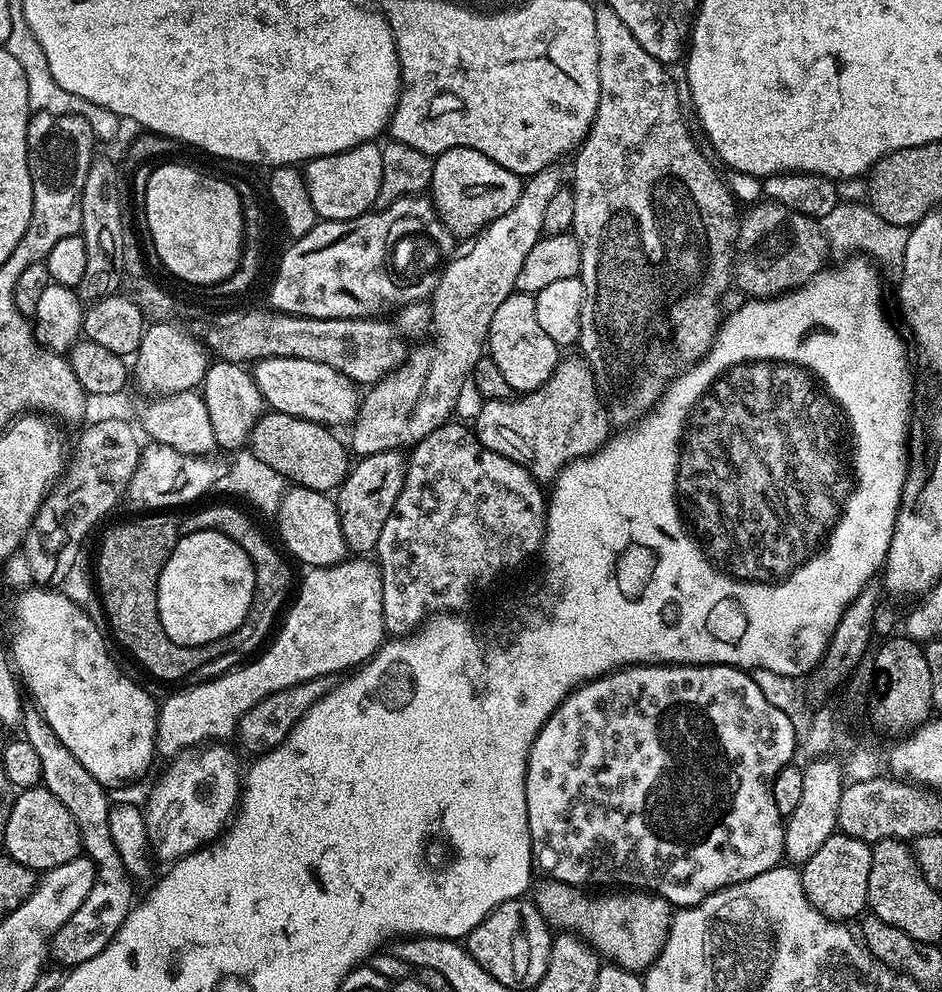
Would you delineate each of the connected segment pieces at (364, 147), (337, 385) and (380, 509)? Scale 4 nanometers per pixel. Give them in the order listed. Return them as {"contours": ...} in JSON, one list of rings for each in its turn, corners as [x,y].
{"contours":[[[[376,142],[359,144],[345,152],[319,156],[303,165],[304,181],[310,190],[310,202],[314,202],[314,210],[320,220],[349,220],[358,218],[369,211],[378,198],[378,190],[382,186],[382,154],[381,145]]],[[[266,358],[254,364],[256,385],[265,405],[273,412],[300,416],[316,424],[337,426],[351,425],[360,412],[362,392],[346,374],[322,362],[306,362],[302,358]]],[[[399,451],[379,452],[378,454],[361,456],[351,465],[348,477],[341,482],[334,496],[336,513],[342,526],[342,538],[346,538],[346,546],[349,553],[368,554],[375,549],[378,542],[378,534],[382,534],[382,526],[386,526],[386,518],[390,518],[390,514],[394,510],[394,502],[402,490],[405,467],[405,457]]]]}

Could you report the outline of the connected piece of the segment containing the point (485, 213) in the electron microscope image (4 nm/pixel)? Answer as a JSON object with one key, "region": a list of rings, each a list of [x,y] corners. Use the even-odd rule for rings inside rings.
{"region":[[[451,148],[442,153],[441,156],[435,157],[432,162],[430,203],[435,208],[440,221],[453,237],[475,237],[476,233],[481,232],[490,222],[494,222],[494,218],[502,218],[502,214],[506,214],[506,210],[510,210],[510,206],[514,206],[514,202],[518,202],[521,187],[521,177],[506,170],[506,166],[498,166],[498,162],[486,158],[486,154],[478,154],[478,150]]]}

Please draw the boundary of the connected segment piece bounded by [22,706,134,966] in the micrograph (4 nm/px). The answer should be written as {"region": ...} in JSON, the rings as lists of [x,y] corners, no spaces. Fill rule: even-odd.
{"region":[[[29,706],[29,708],[25,707],[23,709],[23,728],[23,739],[28,740],[30,746],[34,746],[34,751],[37,752],[38,758],[42,758],[43,787],[48,788],[50,794],[54,794],[54,798],[58,798],[58,802],[62,802],[62,806],[66,806],[66,810],[70,810],[70,818],[74,818],[78,822],[83,851],[92,857],[97,866],[96,881],[90,886],[90,894],[86,894],[82,906],[78,906],[78,910],[74,910],[74,914],[70,914],[70,918],[65,924],[50,936],[51,959],[56,959],[60,964],[75,966],[94,958],[94,954],[98,954],[104,949],[122,926],[122,922],[128,916],[128,911],[134,907],[134,899],[132,900],[133,877],[126,870],[118,850],[114,850],[114,838],[110,838],[108,810],[110,797],[104,793],[107,792],[105,785],[98,783],[94,778],[94,774],[90,774],[90,770],[86,770],[86,766],[82,766],[82,762],[78,762],[78,758],[74,758],[74,754],[70,754],[70,750],[66,750],[66,746],[62,746],[62,738],[58,738],[58,734],[54,734],[54,730],[46,722],[46,718],[40,713],[39,708]]]}

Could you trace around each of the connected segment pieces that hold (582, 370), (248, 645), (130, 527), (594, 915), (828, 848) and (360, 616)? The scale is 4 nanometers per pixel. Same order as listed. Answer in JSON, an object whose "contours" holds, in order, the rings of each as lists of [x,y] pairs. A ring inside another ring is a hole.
{"contours":[[[[561,359],[554,374],[533,392],[506,400],[485,400],[479,406],[474,431],[490,450],[502,452],[527,468],[541,482],[555,481],[573,460],[596,452],[610,438],[607,407],[600,408],[602,396],[588,361]]],[[[256,520],[248,524],[248,548],[246,550],[246,554],[252,552],[249,558],[254,566],[254,574],[256,575],[256,593],[252,596],[250,610],[246,614],[242,626],[238,626],[238,630],[234,630],[228,636],[223,636],[220,640],[220,648],[216,648],[216,652],[221,658],[227,658],[231,652],[253,651],[252,653],[255,653],[273,635],[274,629],[278,624],[278,617],[285,611],[286,605],[290,600],[290,593],[294,588],[291,566],[280,557],[281,549],[279,547],[276,549],[272,545],[273,541],[268,536],[260,540],[261,536],[265,534],[264,532],[259,534],[259,536],[256,536],[256,532],[252,532],[253,528],[257,525]],[[288,591],[290,591],[289,596]],[[276,615],[278,615],[277,620]]],[[[140,514],[137,520],[128,520],[125,524],[116,524],[100,540],[100,557],[96,560],[96,584],[100,587],[100,604],[104,607],[104,616],[108,619],[107,631],[133,656],[133,661],[152,660],[152,668],[160,664],[164,668],[164,656],[168,656],[168,648],[172,642],[164,644],[166,630],[162,630],[161,616],[158,614],[157,586],[162,574],[162,566],[166,566],[166,558],[174,550],[177,540],[182,535],[176,526],[168,527],[164,514]]],[[[551,878],[541,879],[530,899],[549,929],[577,936],[593,952],[627,972],[643,973],[666,946],[674,915],[673,905],[647,890],[616,890],[613,896],[591,896],[591,891]]],[[[833,834],[822,842],[822,846],[818,846],[818,854],[814,854],[814,858],[807,860],[799,869],[804,897],[827,920],[855,921],[868,908],[871,861],[872,850],[867,842],[853,836]]],[[[345,558],[338,564],[331,564],[329,568],[308,568],[305,573],[304,581],[301,584],[299,581],[298,591],[274,639],[255,657],[257,660],[253,664],[244,664],[233,672],[224,672],[217,680],[204,680],[193,688],[184,688],[181,692],[166,697],[164,704],[162,700],[156,718],[156,747],[161,753],[176,754],[203,742],[223,741],[228,738],[224,736],[230,735],[231,732],[233,735],[237,731],[242,714],[246,714],[250,706],[262,702],[262,698],[283,688],[304,684],[319,676],[331,677],[332,672],[347,673],[363,664],[379,650],[386,639],[382,614],[382,574],[379,563],[372,558]]]]}

